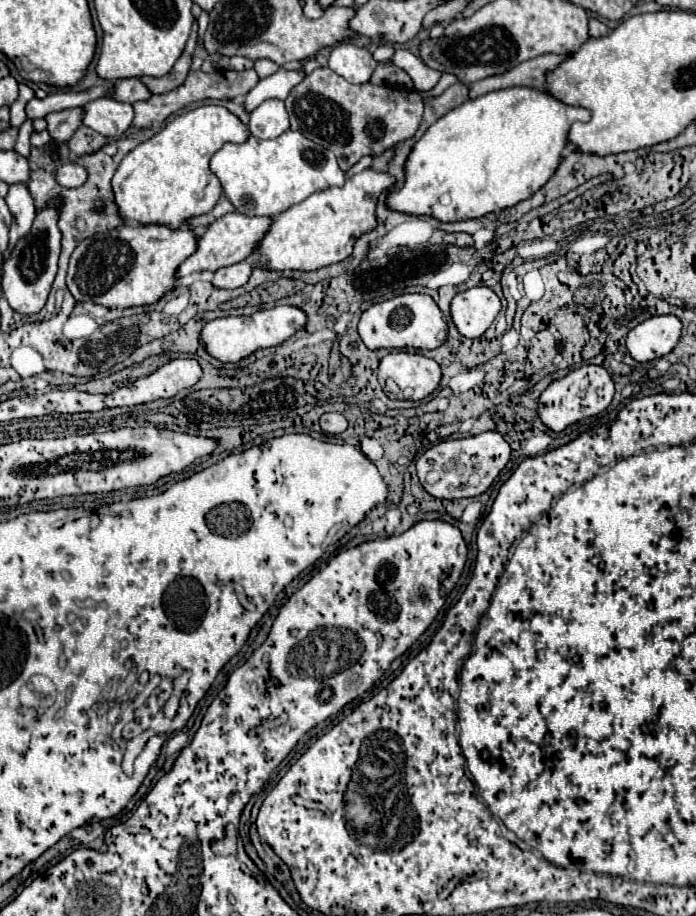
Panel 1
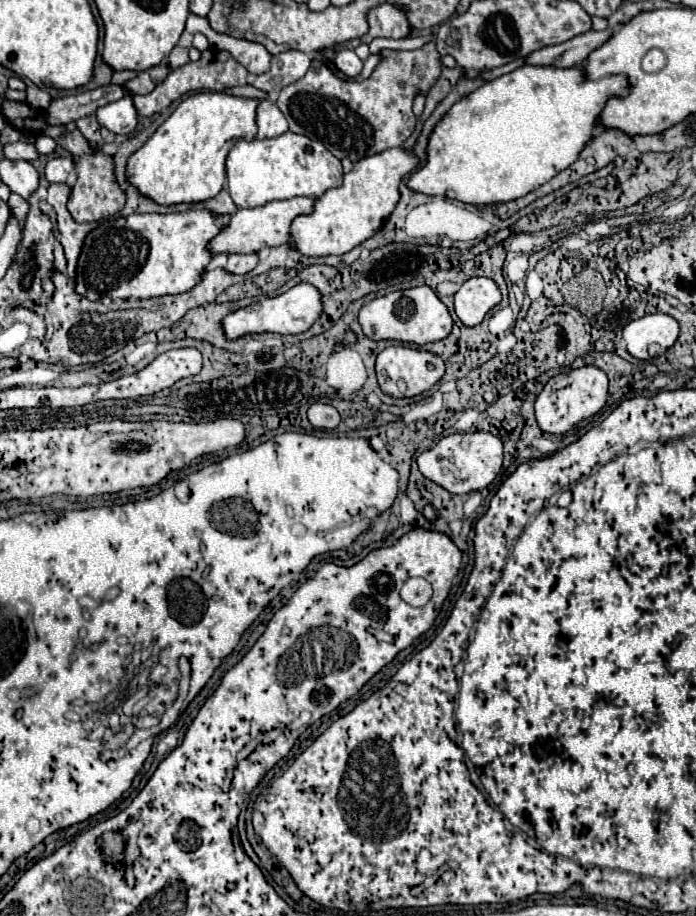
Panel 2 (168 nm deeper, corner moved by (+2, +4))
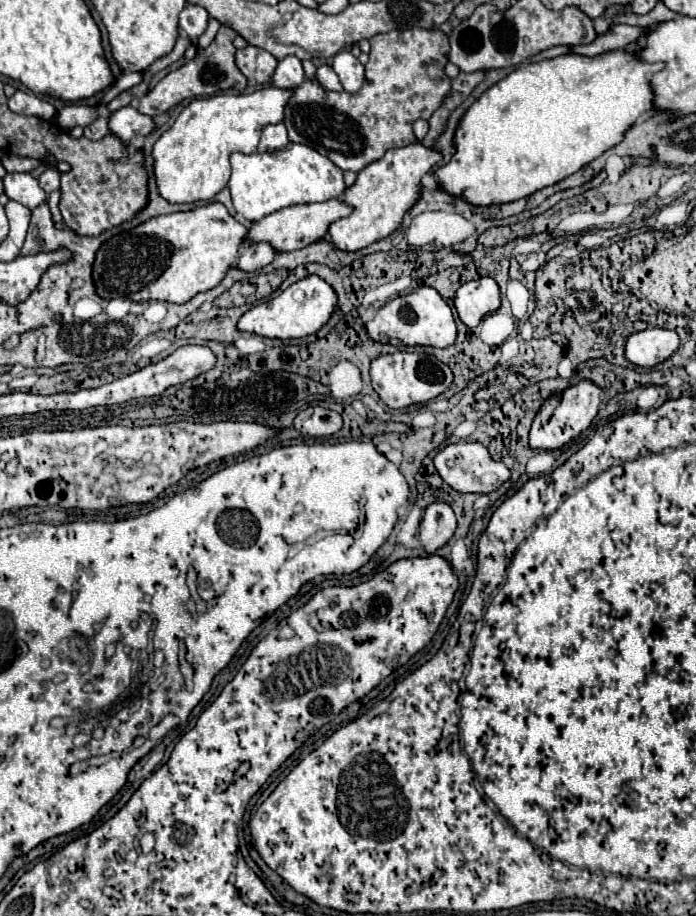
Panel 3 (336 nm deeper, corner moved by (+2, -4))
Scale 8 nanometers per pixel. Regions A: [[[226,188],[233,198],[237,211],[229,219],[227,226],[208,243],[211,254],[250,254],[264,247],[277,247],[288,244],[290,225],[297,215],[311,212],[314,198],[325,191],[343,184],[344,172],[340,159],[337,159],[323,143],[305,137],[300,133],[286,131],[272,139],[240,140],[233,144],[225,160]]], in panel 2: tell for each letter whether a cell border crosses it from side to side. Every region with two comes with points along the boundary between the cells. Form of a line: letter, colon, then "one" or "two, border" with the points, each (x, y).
A: two, border (313, 198), (310, 196), (293, 196), (286, 199), (270, 200), (256, 207), (237, 208)

